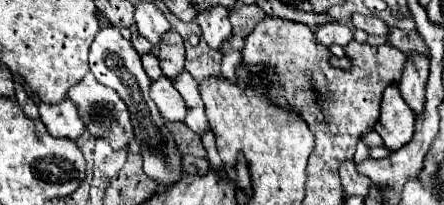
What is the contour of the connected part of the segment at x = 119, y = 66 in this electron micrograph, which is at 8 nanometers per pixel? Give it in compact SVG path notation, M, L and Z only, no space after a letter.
M107 27L97 33L97 37L89 49L89 69L101 85L115 89L119 93L119 97L125 101L125 105L129 107L135 141L139 143L141 157L143 157L145 175L149 175L149 179L157 181L163 187L175 185L185 175L181 169L183 153L177 149L173 135L165 127L165 119L161 117L161 113L157 111L157 105L149 97L151 79L143 71L139 53L133 49L133 45L129 41L125 41L121 37L121 33L117 29Z

